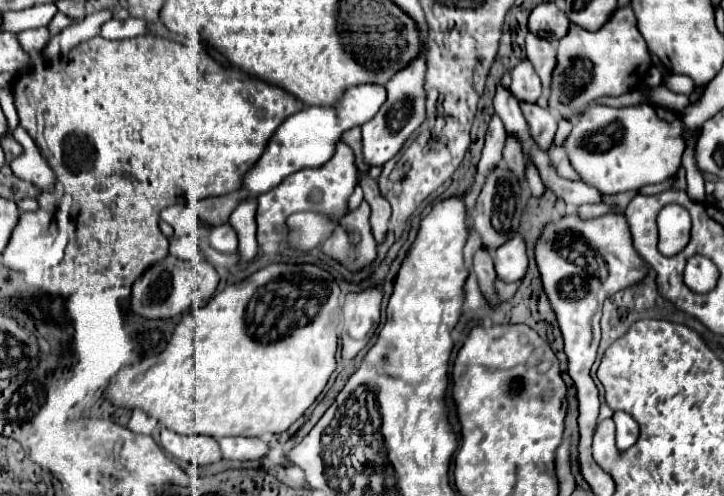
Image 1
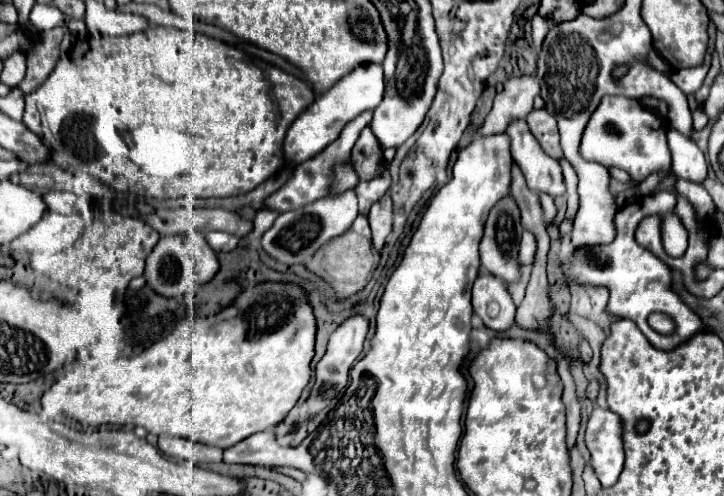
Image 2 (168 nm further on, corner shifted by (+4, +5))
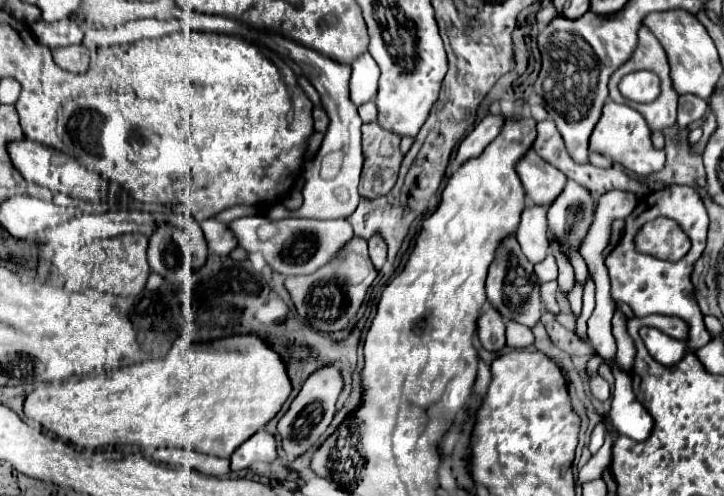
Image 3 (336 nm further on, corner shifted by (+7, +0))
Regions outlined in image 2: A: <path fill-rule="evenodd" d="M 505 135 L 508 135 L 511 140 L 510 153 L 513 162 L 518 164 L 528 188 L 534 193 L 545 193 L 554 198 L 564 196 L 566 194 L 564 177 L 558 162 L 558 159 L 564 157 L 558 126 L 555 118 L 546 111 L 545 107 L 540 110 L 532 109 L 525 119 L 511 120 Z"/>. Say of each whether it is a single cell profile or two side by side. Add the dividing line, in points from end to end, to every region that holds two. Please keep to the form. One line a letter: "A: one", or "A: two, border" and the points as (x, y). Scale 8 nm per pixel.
A: two, border (525, 119), (524, 121), (529, 131), (539, 145), (557, 160)

